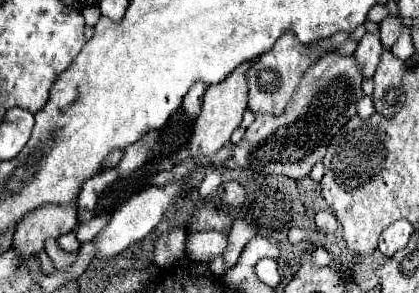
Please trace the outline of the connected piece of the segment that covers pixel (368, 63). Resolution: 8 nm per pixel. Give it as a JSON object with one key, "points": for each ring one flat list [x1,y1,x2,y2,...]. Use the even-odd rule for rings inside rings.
{"points":[[380,31,374,33,366,33,360,43,358,49,354,51,356,61,360,65,360,69,364,71,364,77,372,77,378,63,380,63,380,55,382,55,382,43,380,43]]}

